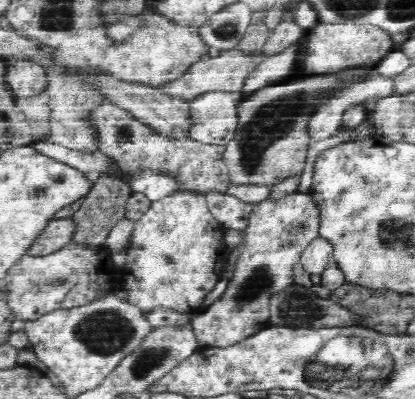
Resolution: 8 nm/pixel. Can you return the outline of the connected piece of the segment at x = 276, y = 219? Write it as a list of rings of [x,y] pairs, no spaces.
[[[295,191],[281,199],[265,199],[256,203],[250,215],[248,225],[248,249],[244,253],[243,260],[237,265],[236,275],[227,281],[226,293],[220,299],[214,301],[208,307],[194,312],[194,317],[189,323],[197,336],[201,346],[227,347],[233,343],[239,343],[255,331],[259,331],[270,324],[269,310],[270,298],[279,290],[293,281],[293,265],[299,261],[300,253],[314,240],[318,238],[319,216],[317,206],[313,205],[309,194]]]

